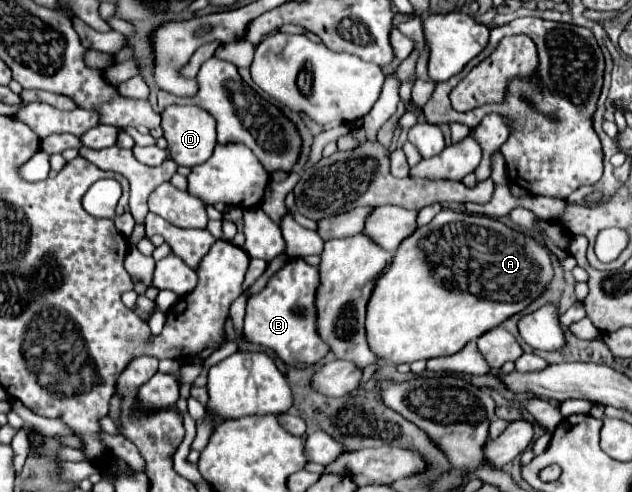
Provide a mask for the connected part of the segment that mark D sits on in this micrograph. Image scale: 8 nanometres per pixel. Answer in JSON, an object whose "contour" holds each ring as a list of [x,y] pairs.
{"contour":[[[169,106],[161,114],[161,126],[165,130],[165,140],[169,142],[169,154],[179,166],[197,166],[211,158],[215,148],[215,120],[205,110],[197,106]]]}

